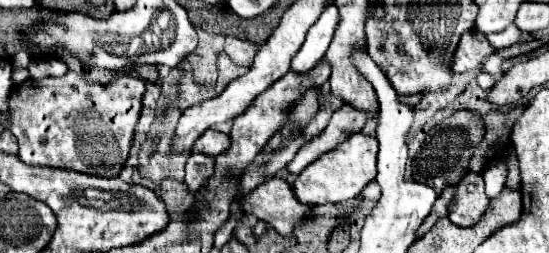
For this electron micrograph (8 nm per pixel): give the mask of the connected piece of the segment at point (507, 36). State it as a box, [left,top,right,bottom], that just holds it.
[486,26,522,50]

